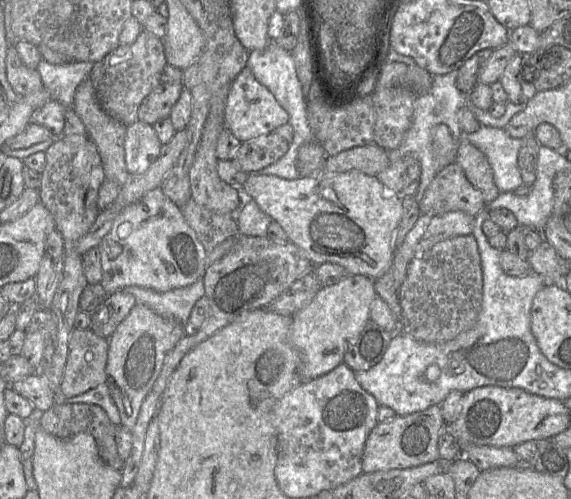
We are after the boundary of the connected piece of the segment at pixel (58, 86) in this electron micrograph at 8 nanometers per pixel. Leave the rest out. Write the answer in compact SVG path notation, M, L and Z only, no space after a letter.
M44 59L36 67L42 80L44 89L50 94L53 101L60 103L65 110L74 109L74 97L79 85L90 75L94 62L69 62L60 65L53 65Z

